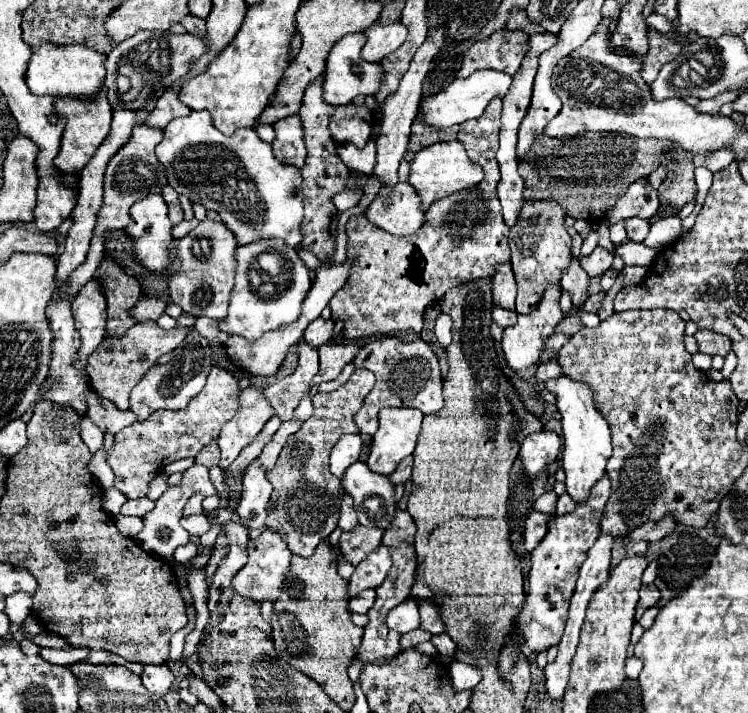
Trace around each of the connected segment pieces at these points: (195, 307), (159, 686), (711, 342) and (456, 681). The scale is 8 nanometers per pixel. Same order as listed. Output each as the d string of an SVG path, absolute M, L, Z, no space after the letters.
M211 219L201 221L191 233L179 239L175 243L175 257L179 257L181 269L167 279L171 301L177 303L185 313L191 313L195 317L205 315L213 319L223 319L227 315L229 293L233 289L235 247L235 235L223 223Z
M165 663L163 665L145 665L141 679L143 679L143 685L147 687L147 691L155 693L159 697L163 697L169 691L171 683L175 681L171 669Z
M709 329L697 331L695 339L697 339L697 345L699 345L699 351L707 353L707 355L723 355L725 357L727 351L731 349L731 339L727 339L721 333L709 331Z
M459 661L451 663L449 675L451 675L451 681L453 681L453 689L461 689L461 691L473 689L481 681L479 669L475 669L473 665L467 665L467 663L459 663Z

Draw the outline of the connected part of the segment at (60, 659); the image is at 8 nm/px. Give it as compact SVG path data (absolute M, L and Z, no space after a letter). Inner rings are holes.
M80 648L76 651L55 651L55 649L41 649L41 657L49 663L57 663L57 665L73 665L86 659L88 653L86 648Z

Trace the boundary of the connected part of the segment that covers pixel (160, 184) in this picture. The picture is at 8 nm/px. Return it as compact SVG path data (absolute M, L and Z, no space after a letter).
M141 123L135 125L133 133L131 133L131 141L127 141L127 145L123 145L123 149L119 149L119 153L115 153L107 165L107 173L105 173L105 203L97 213L97 227L95 227L95 235L91 239L91 247L87 253L87 261L71 275L69 283L71 283L71 293L77 293L95 273L99 259L103 255L103 245L105 245L105 233L109 229L119 229L123 231L129 225L129 209L135 201L143 199L149 193L161 193L161 189L167 185L167 177L163 173L163 165L159 165L159 159L155 155L155 145L163 139L163 131L161 129L151 129L149 125Z

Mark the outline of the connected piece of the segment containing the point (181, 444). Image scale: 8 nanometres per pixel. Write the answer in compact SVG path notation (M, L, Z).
M213 367L207 375L203 391L195 395L185 409L155 411L147 421L135 423L135 431L121 431L119 435L115 435L115 447L107 457L107 463L115 473L115 487L123 491L129 499L143 497L147 493L149 481L165 465L183 457L195 457L211 439L217 439L219 429L237 411L237 397L237 379L221 367Z

